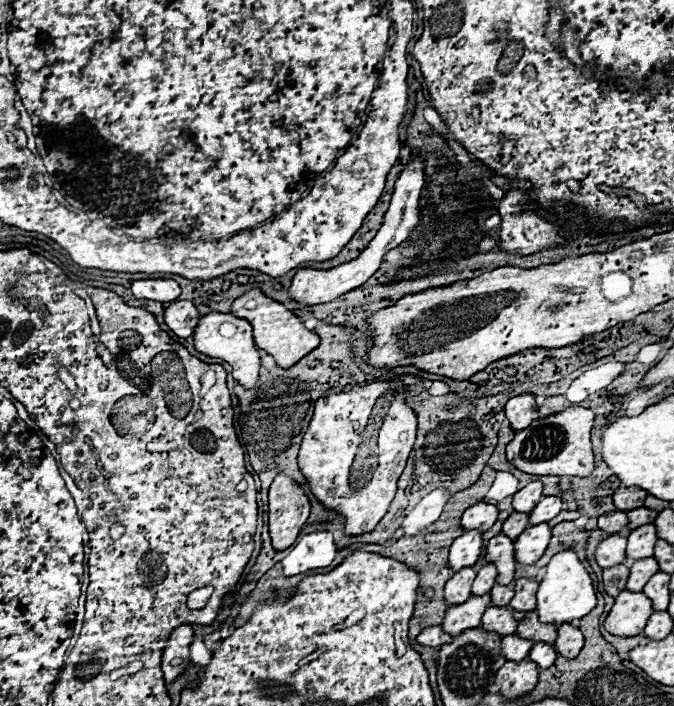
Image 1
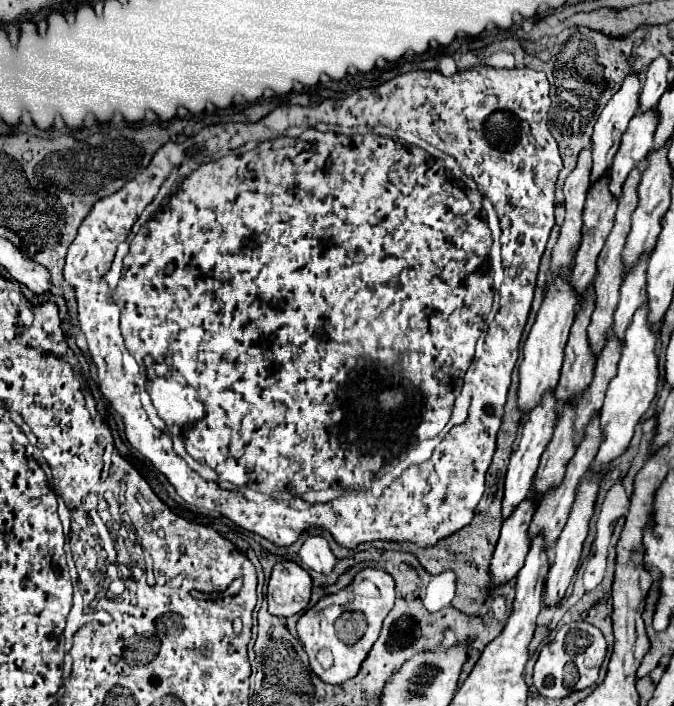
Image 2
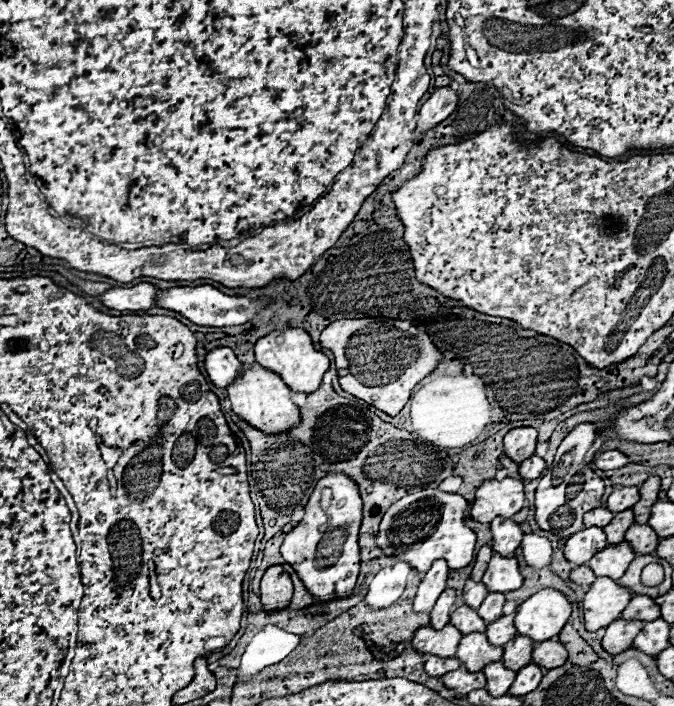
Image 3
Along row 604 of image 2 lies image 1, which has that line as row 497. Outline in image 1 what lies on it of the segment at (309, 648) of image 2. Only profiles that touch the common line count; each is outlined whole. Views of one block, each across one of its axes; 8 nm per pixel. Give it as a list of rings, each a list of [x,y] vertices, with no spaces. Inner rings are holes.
[[[370,382],[348,392],[328,390],[318,398],[312,422],[300,444],[298,466],[310,492],[326,510],[334,510],[344,518],[344,534],[348,536],[368,534],[378,526],[394,498],[396,482],[416,440],[416,416],[408,408],[405,393],[401,393],[402,382],[394,384],[398,387],[390,389],[396,390],[388,390],[388,382]],[[372,410],[382,416],[378,424],[368,424]],[[364,464],[370,464],[370,476],[360,474]]]

